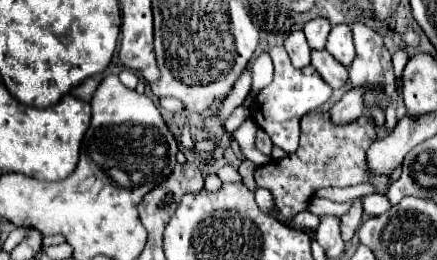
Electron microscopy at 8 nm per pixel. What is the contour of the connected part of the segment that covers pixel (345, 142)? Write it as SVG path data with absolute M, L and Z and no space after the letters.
M312 111L300 121L300 147L296 153L288 153L280 161L270 161L254 171L258 187L268 189L274 195L276 207L286 219L308 207L312 193L320 187L346 187L370 181L376 185L378 193L386 193L388 177L372 177L366 171L366 149L376 139L374 123L366 117L358 117L348 125L334 125L324 111Z

